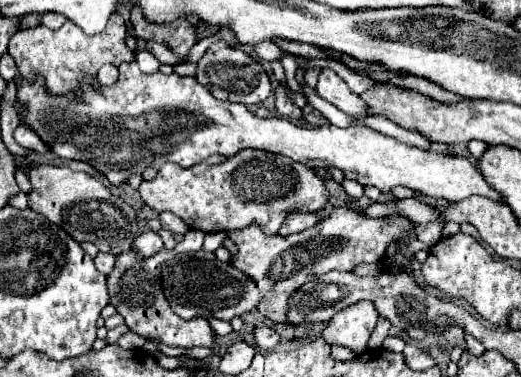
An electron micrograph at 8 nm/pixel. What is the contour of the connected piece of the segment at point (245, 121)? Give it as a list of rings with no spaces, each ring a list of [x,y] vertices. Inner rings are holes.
[[[136,60],[118,66],[118,70],[118,80],[98,90],[88,84],[88,74],[82,74],[78,94],[66,94],[62,98],[46,94],[46,86],[42,86],[38,74],[34,74],[34,82],[26,82],[22,74],[16,74],[18,104],[26,108],[20,124],[30,126],[30,130],[46,140],[52,154],[88,162],[114,186],[128,182],[132,174],[142,174],[146,168],[158,170],[166,162],[190,168],[214,154],[234,156],[244,148],[256,148],[288,156],[308,168],[336,166],[348,180],[362,186],[376,186],[382,194],[392,194],[396,186],[406,186],[424,196],[452,202],[474,194],[502,200],[466,158],[442,156],[408,146],[368,126],[338,128],[324,124],[300,128],[286,118],[264,120],[238,102],[214,98],[196,78],[178,76],[176,72],[144,74]]]

